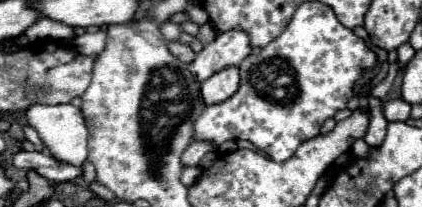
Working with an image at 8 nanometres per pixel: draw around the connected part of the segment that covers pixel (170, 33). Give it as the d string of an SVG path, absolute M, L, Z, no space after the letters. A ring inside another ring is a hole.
M171 21L161 23L161 25L159 25L159 31L161 31L161 35L163 35L167 41L177 41L177 39L179 39L179 33L181 33L179 25L177 25L177 23L171 23Z

